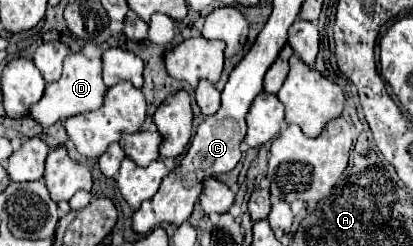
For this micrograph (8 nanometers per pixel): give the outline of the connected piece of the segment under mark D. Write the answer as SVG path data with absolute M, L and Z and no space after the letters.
M80 52L68 54L64 60L64 72L58 82L52 82L46 86L46 94L38 104L30 108L30 116L40 122L42 126L50 126L62 118L70 118L74 114L96 110L104 104L108 86L102 82L102 60L100 58L86 58Z

